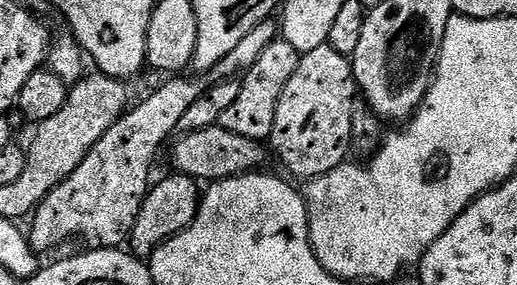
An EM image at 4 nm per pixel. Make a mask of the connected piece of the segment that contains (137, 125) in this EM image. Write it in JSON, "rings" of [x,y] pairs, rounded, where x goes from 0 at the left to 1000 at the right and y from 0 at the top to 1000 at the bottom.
{"rings":[[[520,60],[484,102],[484,116],[476,116],[476,130],[468,130],[468,144],[451,179],[437,186],[437,200],[429,200],[414,242],[379,270],[387,277],[327,274],[333,277],[327,291],[313,295],[296,333],[282,337],[265,375],[261,365],[221,439],[213,439],[182,523],[166,537],[159,579],[151,579],[151,593],[143,593],[128,635],[112,646],[60,758],[58,849],[66,877],[72,888],[101,881],[130,839],[147,839],[153,825],[162,825],[170,860],[188,870],[238,870],[253,842],[259,775],[267,775],[267,747],[279,695],[286,688],[298,628],[294,582],[302,572],[309,512],[317,498],[323,505],[342,470],[352,411],[360,411],[360,382],[368,382],[368,368],[375,368],[375,354],[383,354],[400,309],[470,267],[491,214],[507,200],[515,158],[538,133],[538,81],[530,70]]]}

